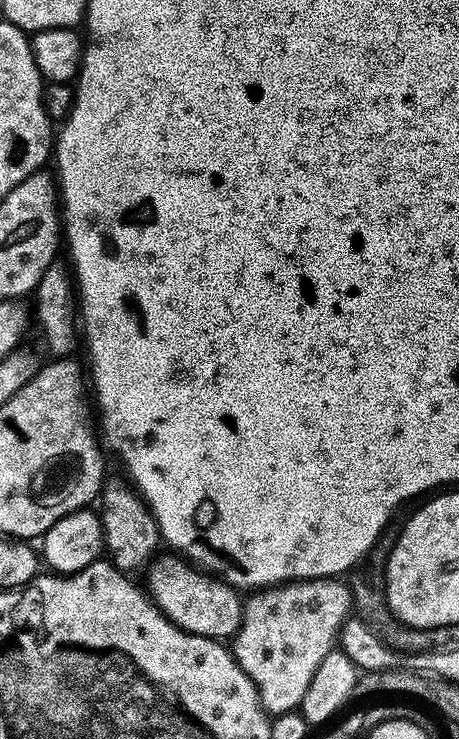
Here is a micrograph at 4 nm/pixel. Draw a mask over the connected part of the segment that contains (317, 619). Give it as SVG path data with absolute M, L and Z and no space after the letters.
M321 578L319 580L293 580L286 584L277 584L253 591L252 597L243 601L244 617L240 623L240 628L236 635L230 641L230 651L232 657L238 662L238 666L242 666L242 670L248 673L248 677L254 682L254 686L260 695L260 705L264 707L264 711L268 713L269 717L275 718L278 716L285 716L287 712L296 712L300 704L304 700L306 690L310 686L310 682L314 678L314 674L318 670L318 666L322 666L322 662L326 658L326 654L330 654L337 647L338 637L340 635L341 627L347 623L352 612L352 592L343 584L343 579L340 578Z

